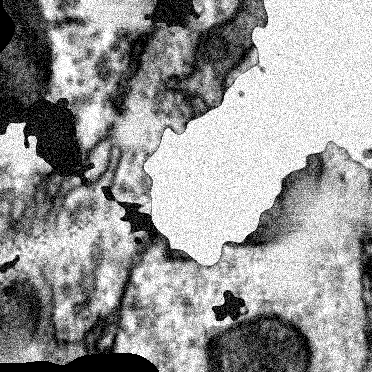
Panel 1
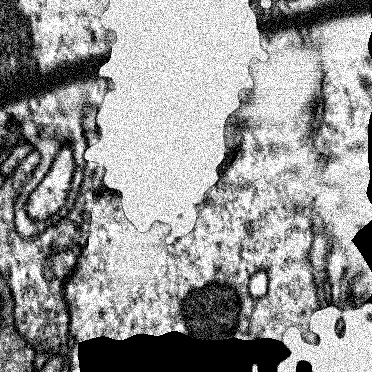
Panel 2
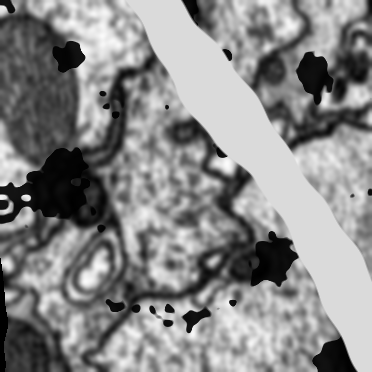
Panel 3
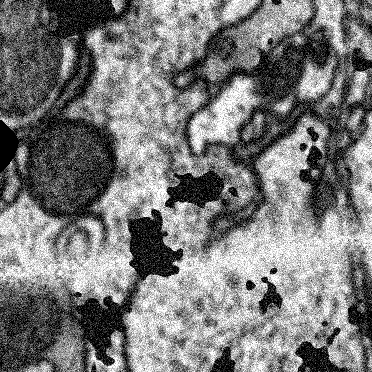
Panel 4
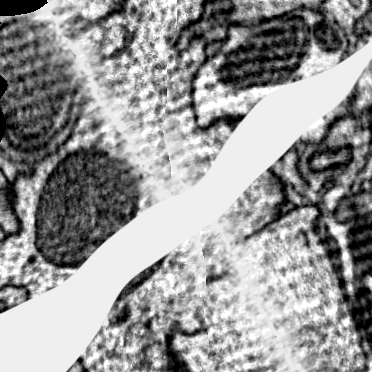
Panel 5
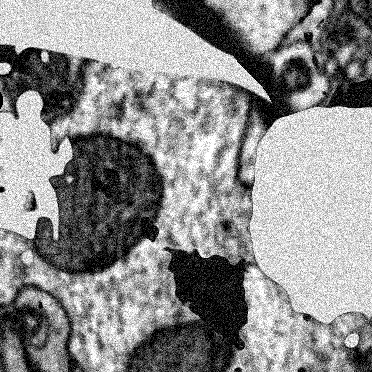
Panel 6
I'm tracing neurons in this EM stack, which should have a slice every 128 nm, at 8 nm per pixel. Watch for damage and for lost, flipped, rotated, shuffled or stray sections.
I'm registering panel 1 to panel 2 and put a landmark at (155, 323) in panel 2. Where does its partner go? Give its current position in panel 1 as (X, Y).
(201, 368)

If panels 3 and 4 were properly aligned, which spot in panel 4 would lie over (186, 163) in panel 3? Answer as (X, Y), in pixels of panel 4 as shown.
(180, 115)

